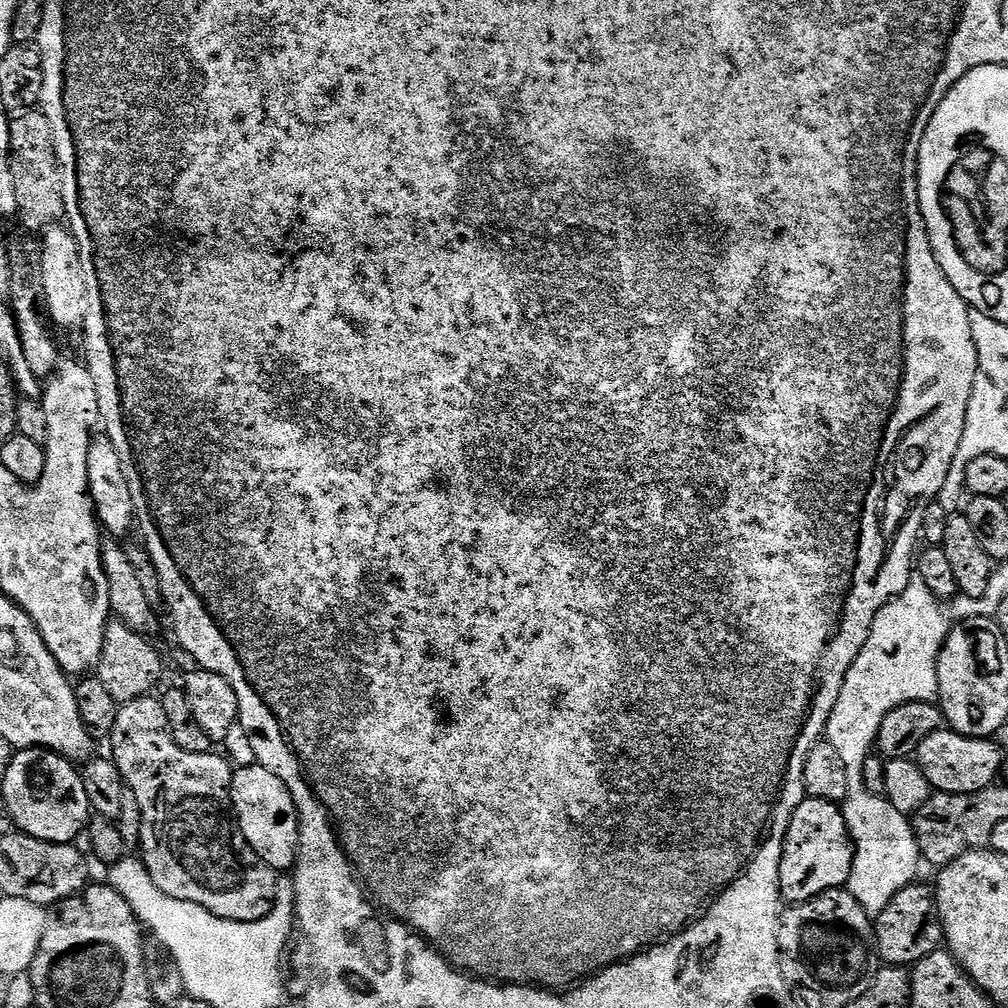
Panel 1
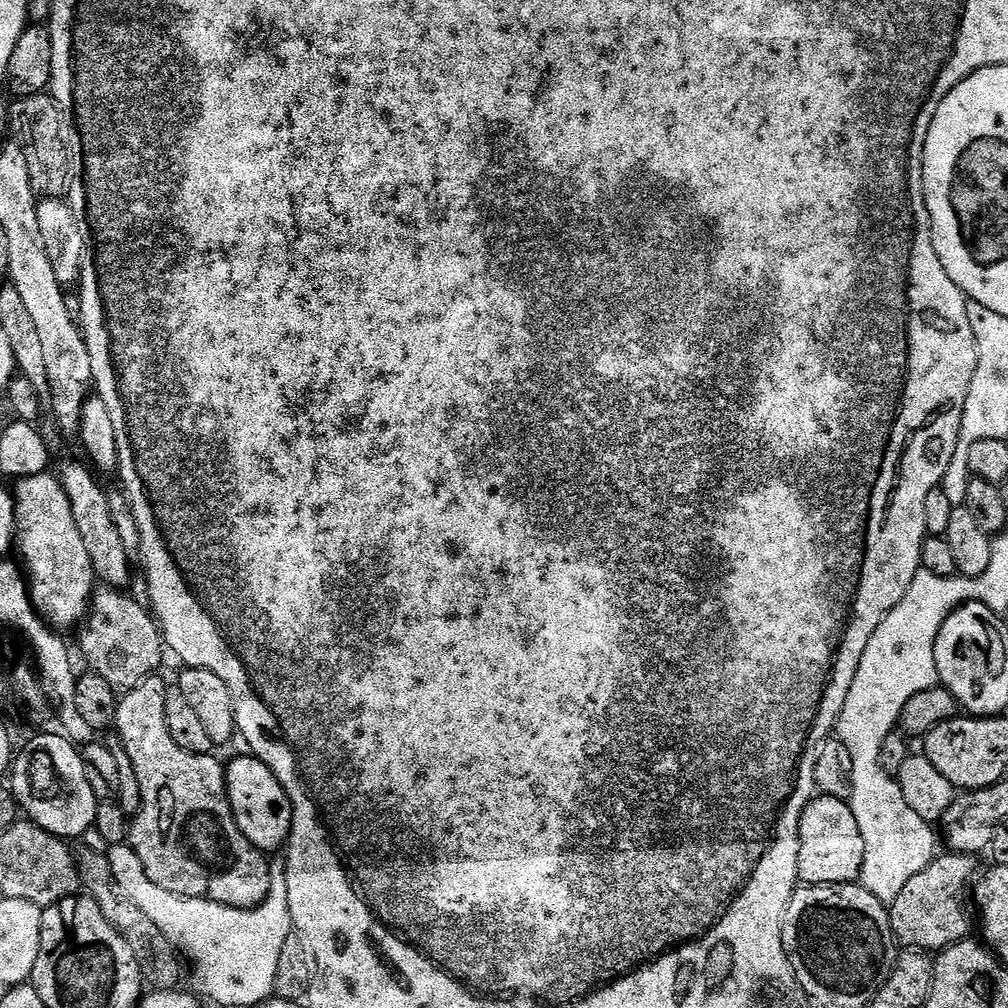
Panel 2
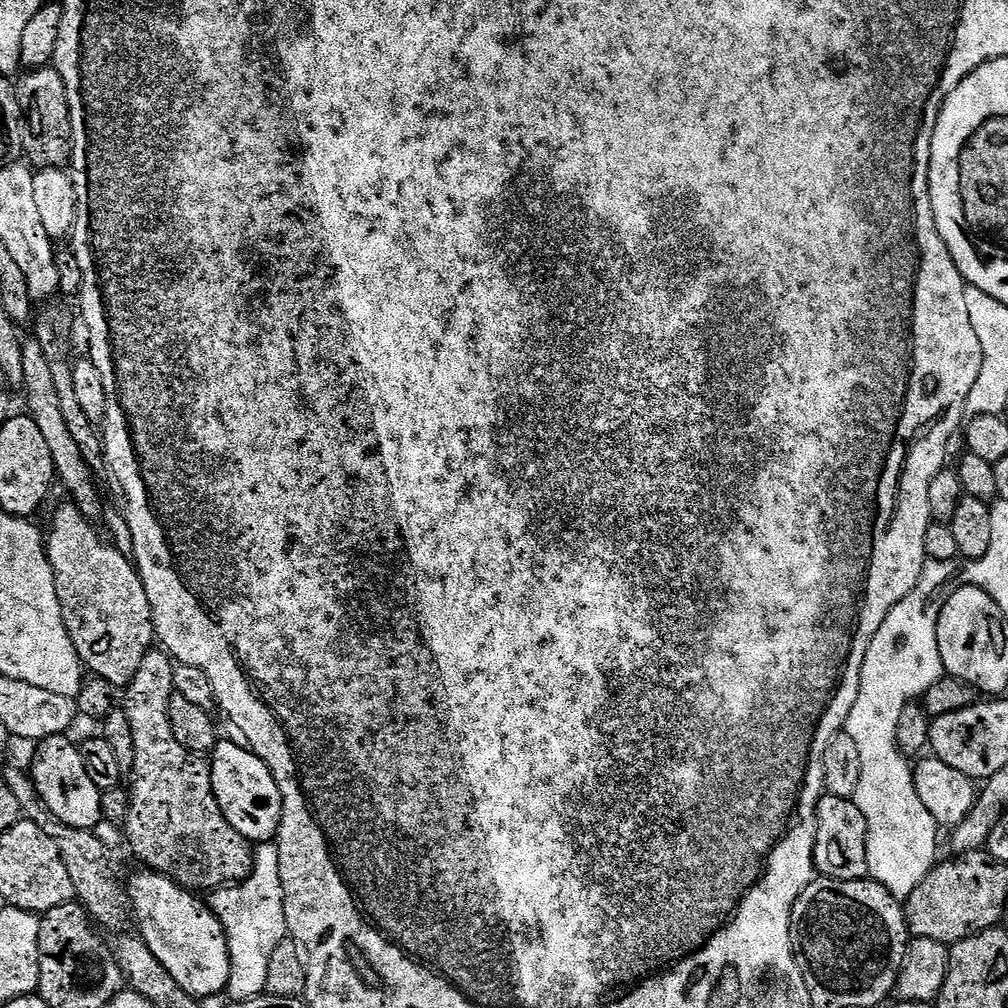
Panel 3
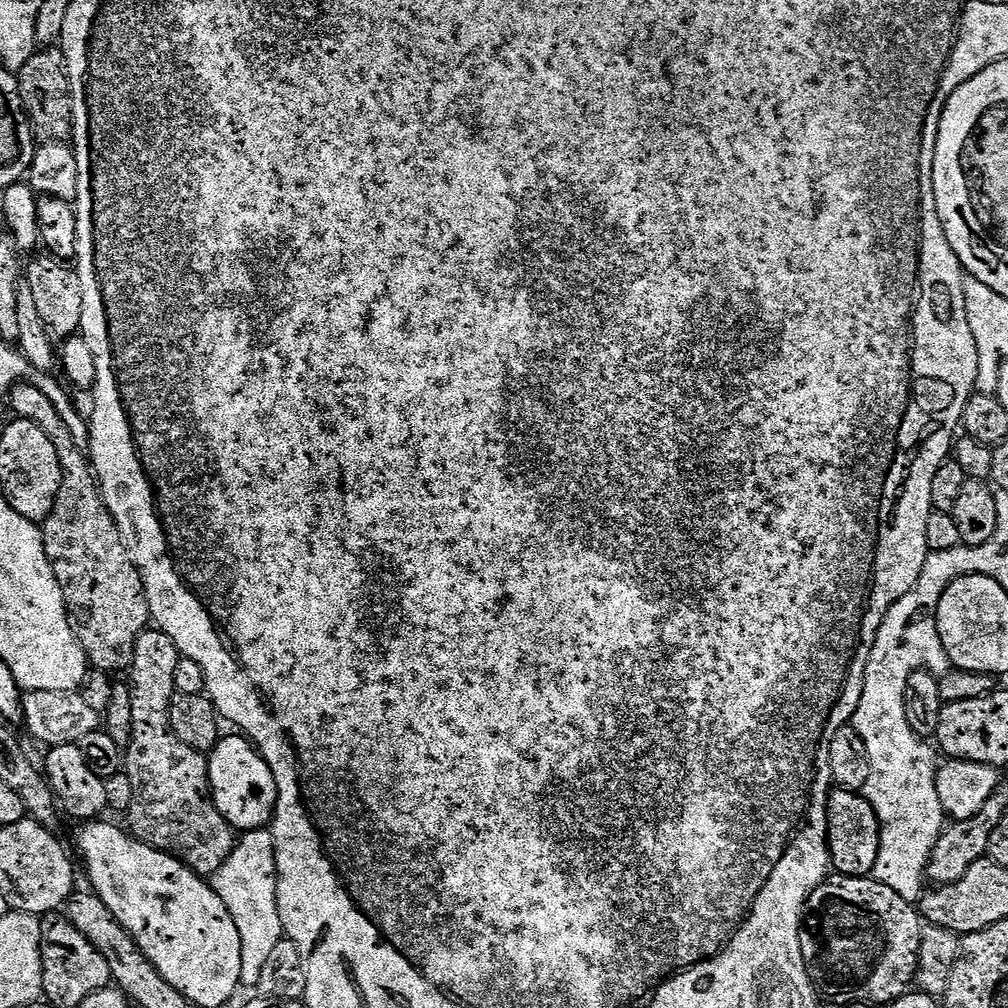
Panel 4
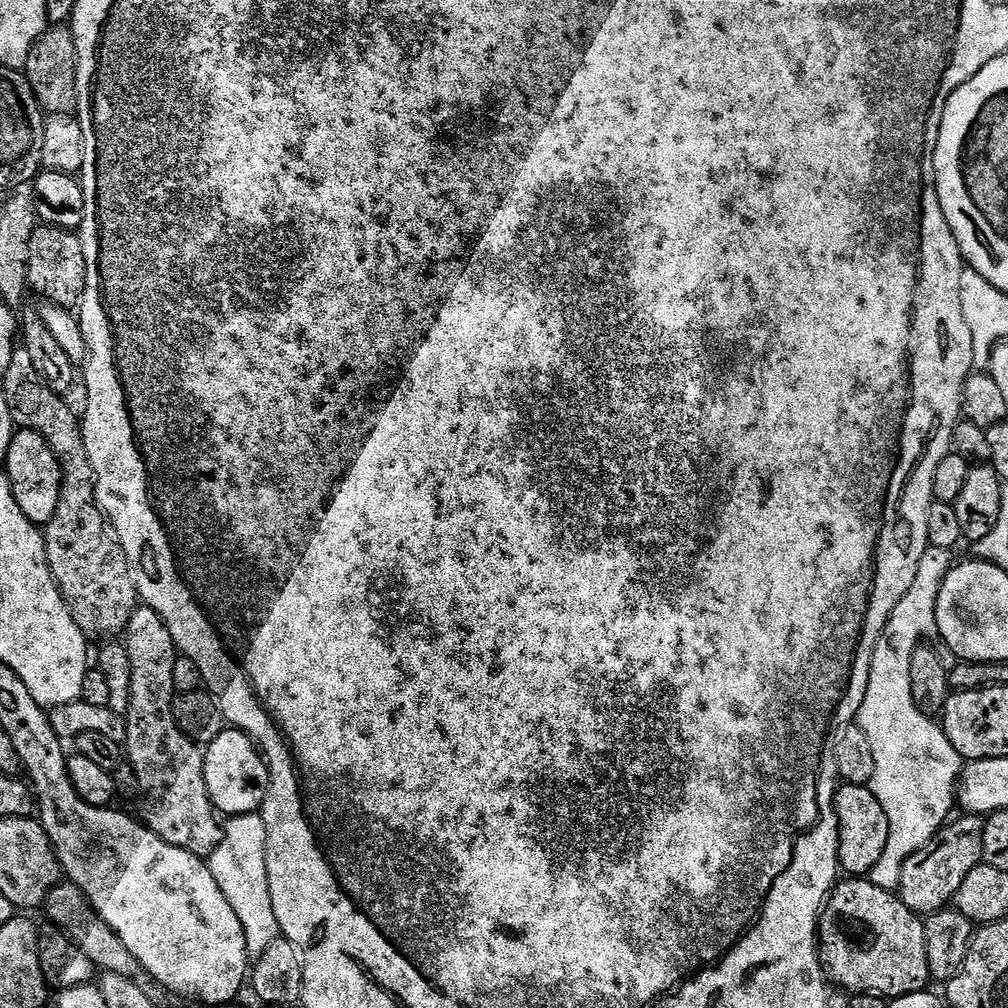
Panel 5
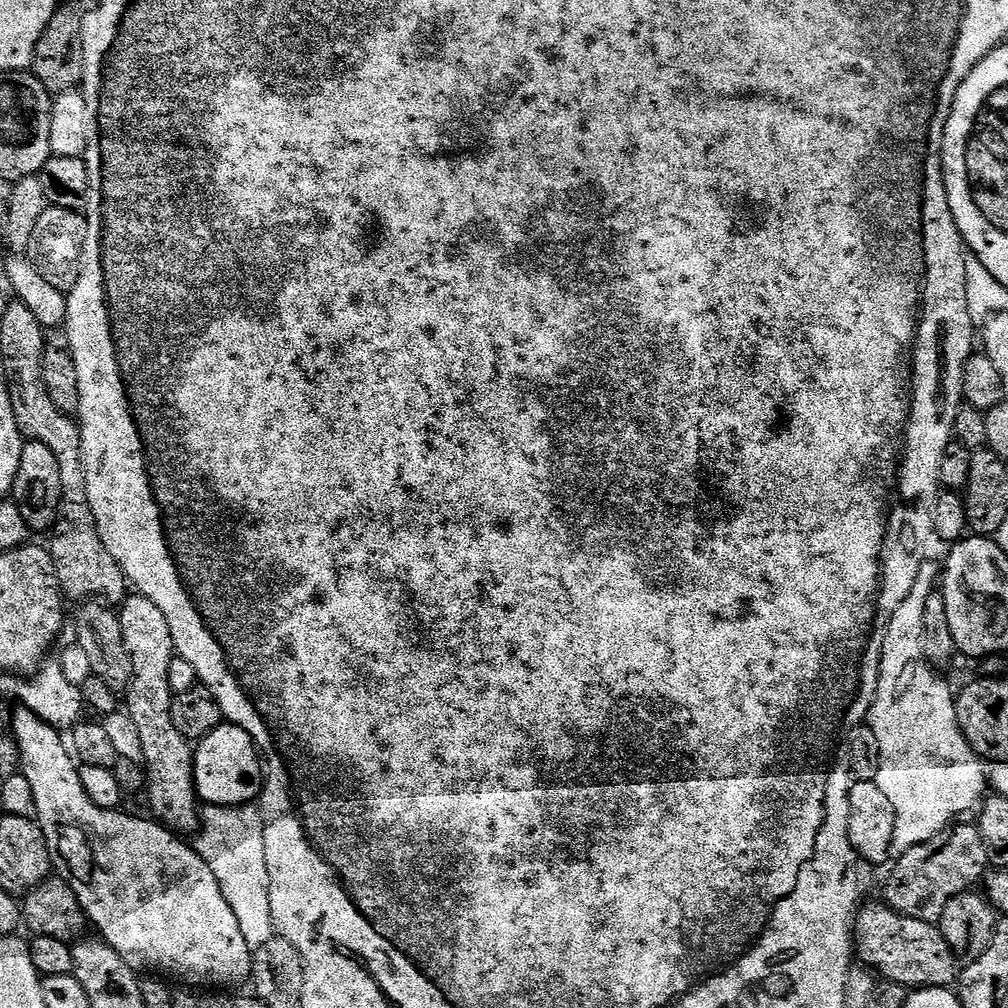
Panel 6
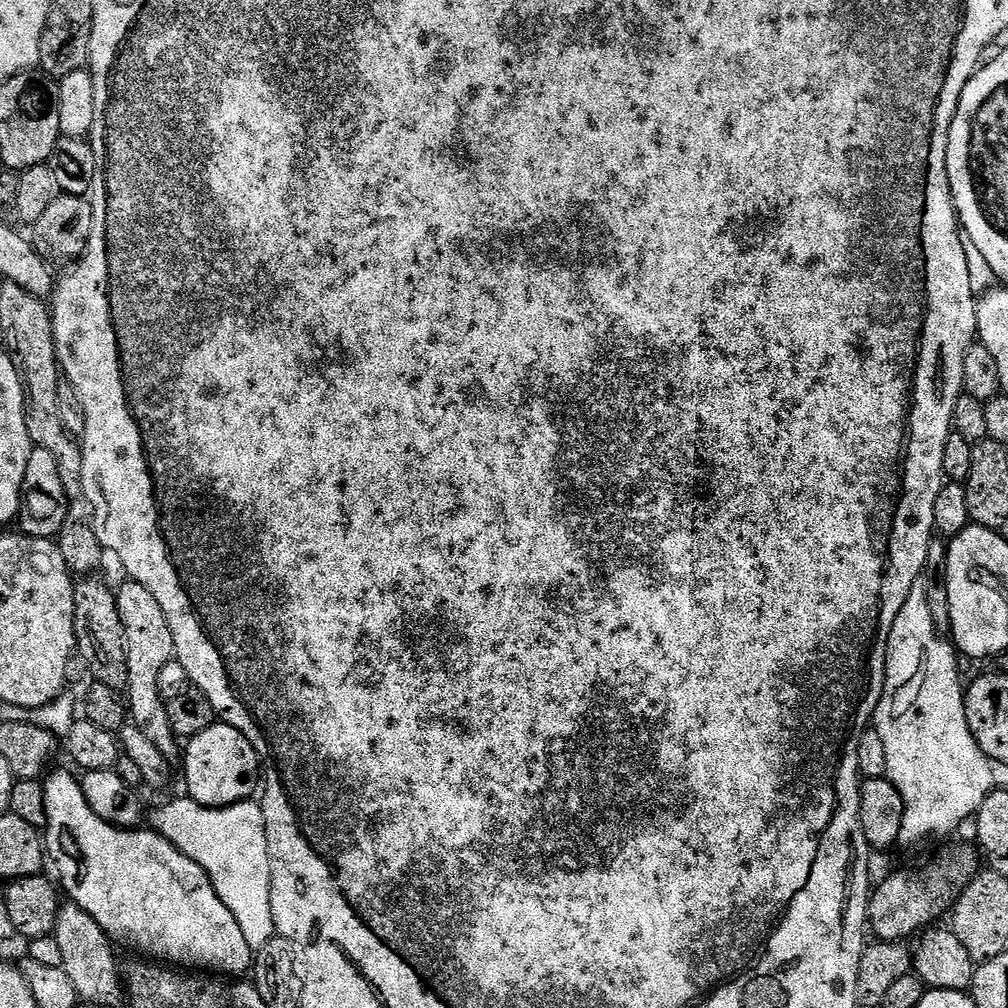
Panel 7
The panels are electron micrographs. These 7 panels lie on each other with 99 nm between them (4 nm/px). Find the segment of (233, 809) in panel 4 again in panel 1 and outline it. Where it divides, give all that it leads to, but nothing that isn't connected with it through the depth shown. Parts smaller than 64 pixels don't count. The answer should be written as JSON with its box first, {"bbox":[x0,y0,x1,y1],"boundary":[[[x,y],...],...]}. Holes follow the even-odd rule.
{"bbox":[232,764,300,874],"boundary":[[[249,764],[249,768],[237,767],[232,773],[232,806],[236,823],[242,834],[246,834],[246,842],[254,846],[254,854],[258,854],[266,866],[284,874],[295,869],[300,853],[300,815],[284,783],[259,764]]]}

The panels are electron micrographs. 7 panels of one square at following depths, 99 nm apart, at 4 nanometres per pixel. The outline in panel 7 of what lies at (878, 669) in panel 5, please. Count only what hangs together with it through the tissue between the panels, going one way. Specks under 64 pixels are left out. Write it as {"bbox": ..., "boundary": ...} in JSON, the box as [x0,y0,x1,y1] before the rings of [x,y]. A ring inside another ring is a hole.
{"bbox":[874,582,993,844],"boundary":[[[918,582],[912,587],[911,594],[906,598],[902,610],[894,618],[894,626],[890,630],[888,652],[885,654],[885,682],[880,701],[874,713],[874,726],[886,742],[886,778],[902,794],[904,817],[899,843],[916,844],[934,832],[948,832],[956,828],[964,819],[975,817],[982,802],[993,791],[992,768],[993,761],[988,759],[974,734],[970,730],[970,722],[966,722],[966,706],[964,705],[965,685],[960,685],[960,664],[956,661],[958,652],[955,647],[935,626],[930,616],[929,603],[926,602],[923,583]],[[944,638],[944,640],[943,640]],[[914,648],[916,656],[914,656]],[[920,648],[926,650],[934,662],[924,660],[924,668],[928,672],[918,672],[920,664]],[[932,666],[938,666],[938,672],[930,672]]]}

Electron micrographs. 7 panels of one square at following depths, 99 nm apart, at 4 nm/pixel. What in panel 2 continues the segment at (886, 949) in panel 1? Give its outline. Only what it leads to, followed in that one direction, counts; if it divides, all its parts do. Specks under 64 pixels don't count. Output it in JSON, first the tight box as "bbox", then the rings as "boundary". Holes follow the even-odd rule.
{"bbox":[889,850,978,954],"boundary":[[[951,850],[945,853],[945,856],[940,854],[933,858],[926,870],[918,870],[918,874],[902,886],[898,898],[894,898],[889,907],[890,926],[896,935],[896,943],[905,949],[935,954],[959,940],[969,939],[972,924],[974,928],[968,908],[970,912],[970,885],[978,876],[977,857]]]}

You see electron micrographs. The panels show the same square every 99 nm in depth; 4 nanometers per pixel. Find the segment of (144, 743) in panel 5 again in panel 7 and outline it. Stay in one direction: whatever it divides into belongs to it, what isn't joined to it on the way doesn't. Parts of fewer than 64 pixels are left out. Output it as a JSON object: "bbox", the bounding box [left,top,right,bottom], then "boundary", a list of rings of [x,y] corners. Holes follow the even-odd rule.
{"bbox":[115,579,178,757],"boundary":[[[125,579],[121,588],[115,589],[118,614],[124,627],[124,641],[128,651],[128,683],[126,685],[126,708],[130,713],[131,723],[136,724],[162,750],[166,757],[175,757],[178,737],[170,726],[166,698],[158,690],[158,674],[166,662],[174,659],[176,647],[174,634],[170,630],[170,622],[166,622],[166,614],[162,614],[162,606],[154,599],[154,594],[146,590],[138,581]]]}

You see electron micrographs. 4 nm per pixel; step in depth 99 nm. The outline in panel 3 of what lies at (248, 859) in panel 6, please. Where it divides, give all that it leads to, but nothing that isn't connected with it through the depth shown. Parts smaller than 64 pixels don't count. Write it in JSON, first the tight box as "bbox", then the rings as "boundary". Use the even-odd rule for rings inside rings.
{"bbox":[206,843,289,1002],"boundary":[[[257,843],[251,872],[239,884],[217,888],[209,896],[212,897],[207,897],[206,903],[219,918],[228,939],[230,978],[226,996],[232,1002],[253,1000],[264,992],[266,969],[270,966],[270,954],[274,954],[274,946],[278,946],[289,935],[275,843]]]}

